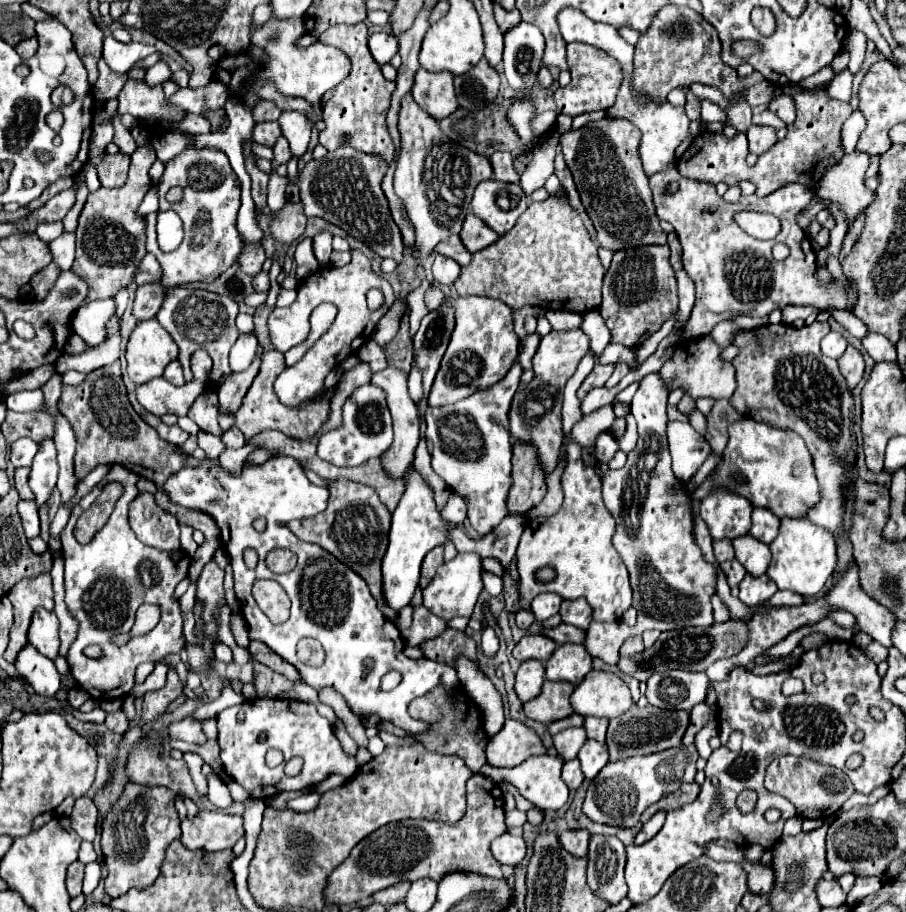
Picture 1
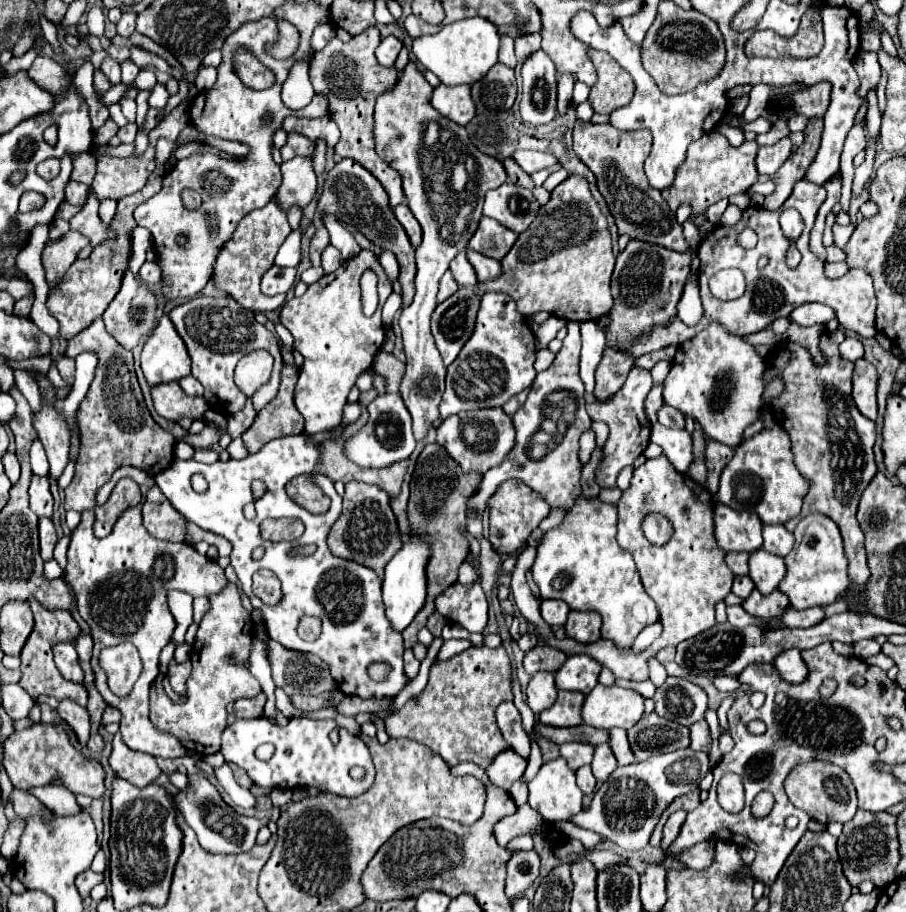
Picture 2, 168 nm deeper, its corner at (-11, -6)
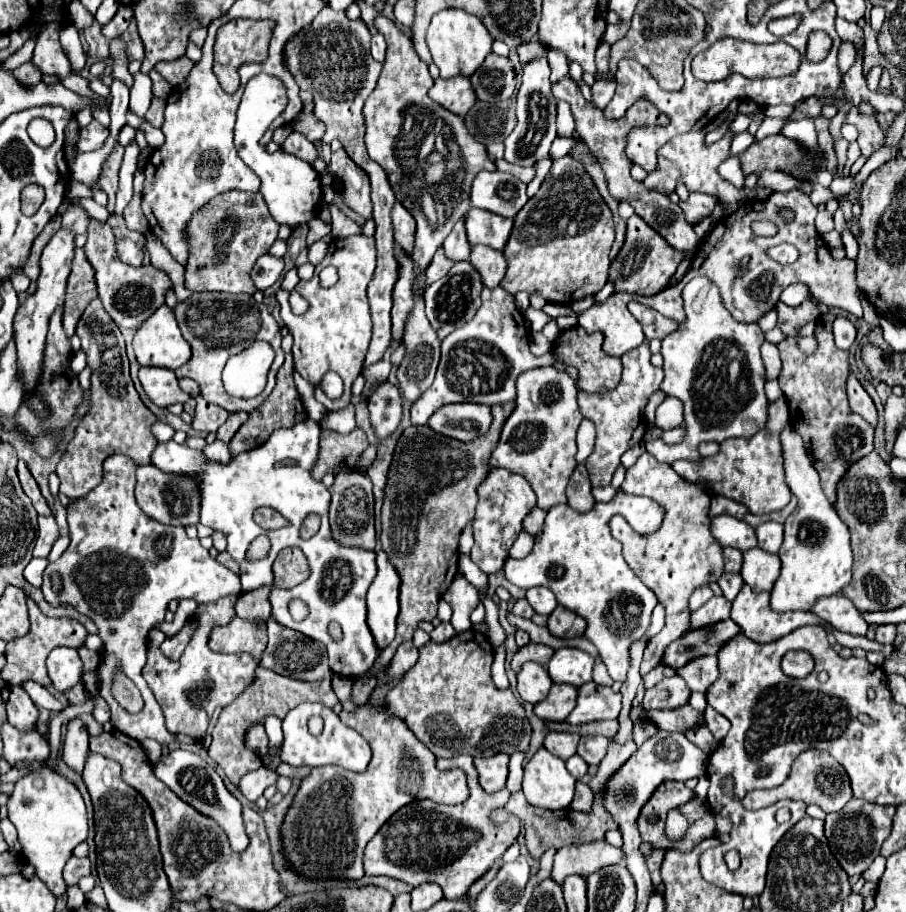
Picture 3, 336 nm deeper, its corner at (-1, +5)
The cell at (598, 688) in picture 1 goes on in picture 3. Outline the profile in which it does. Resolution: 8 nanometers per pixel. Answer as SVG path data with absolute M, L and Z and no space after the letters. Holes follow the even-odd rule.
M585 683L579 687L577 707L569 713L569 725L583 725L601 719L617 719L621 711L621 693L613 693L611 687L597 683Z

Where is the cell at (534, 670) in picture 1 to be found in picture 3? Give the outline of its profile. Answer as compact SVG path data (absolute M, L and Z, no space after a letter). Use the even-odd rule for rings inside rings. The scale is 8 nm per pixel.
M533 661L525 663L521 667L521 671L517 673L517 691L519 691L521 699L525 699L533 705L547 697L551 685L553 685L553 681L551 681L547 669Z

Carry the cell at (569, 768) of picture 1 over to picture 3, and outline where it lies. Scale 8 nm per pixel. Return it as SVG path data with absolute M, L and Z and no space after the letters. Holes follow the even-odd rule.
M573 755L573 757L569 757L567 761L567 771L575 777L575 779L581 779L581 777L585 777L587 775L587 763L579 757L579 755Z

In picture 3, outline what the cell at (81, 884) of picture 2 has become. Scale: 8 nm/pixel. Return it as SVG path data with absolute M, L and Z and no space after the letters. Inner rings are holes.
M71 857L65 865L65 871L63 871L63 879L67 885L77 885L77 881L85 875L91 873L91 865L89 865L89 857Z

